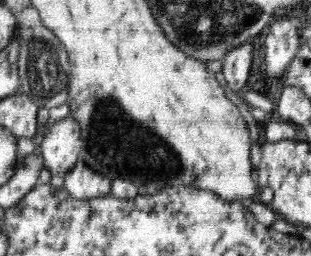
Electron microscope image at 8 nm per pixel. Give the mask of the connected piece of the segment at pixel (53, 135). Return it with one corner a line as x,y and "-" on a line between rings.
72,116
45,127
39,138
40,154
45,168
62,177
72,170
83,147
80,125
76,124

